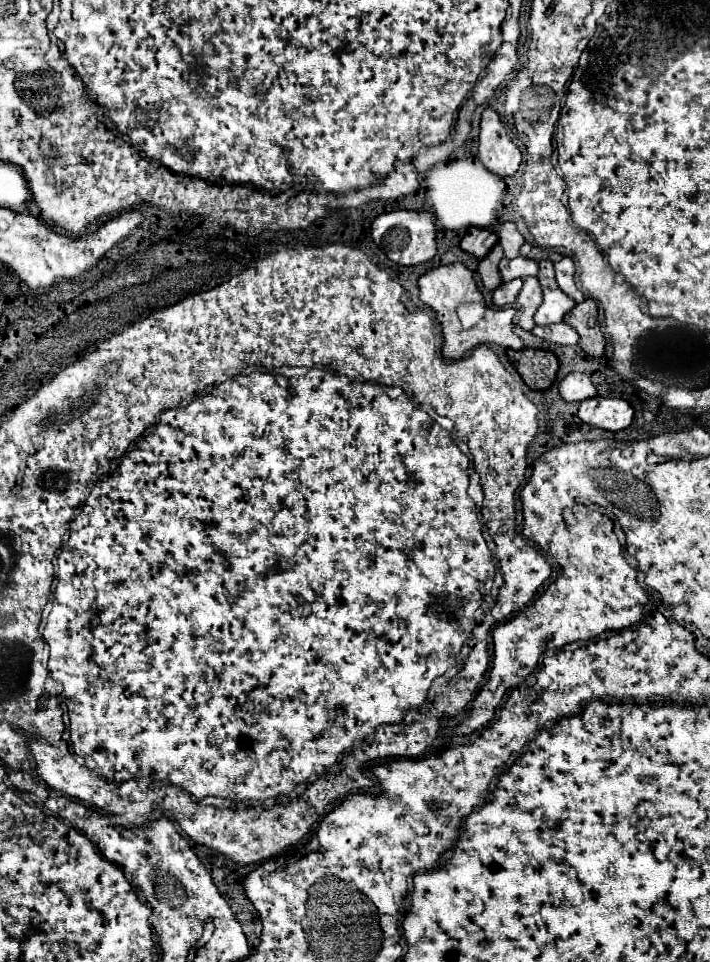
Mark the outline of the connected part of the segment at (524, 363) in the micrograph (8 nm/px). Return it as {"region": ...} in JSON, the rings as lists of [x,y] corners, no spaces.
{"region":[[[519,349],[519,351],[509,351],[509,359],[531,389],[545,391],[553,385],[559,361],[551,351]]]}

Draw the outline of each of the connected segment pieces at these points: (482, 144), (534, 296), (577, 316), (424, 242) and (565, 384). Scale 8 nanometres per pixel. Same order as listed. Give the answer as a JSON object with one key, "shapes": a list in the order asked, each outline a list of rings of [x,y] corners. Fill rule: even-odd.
{"shapes":[[[[485,109],[481,117],[479,133],[479,159],[495,175],[513,175],[521,165],[521,151],[511,143],[499,115],[493,109]]],[[[527,277],[523,281],[523,289],[519,291],[519,297],[517,297],[517,303],[521,307],[521,319],[519,319],[521,329],[531,331],[535,327],[533,315],[541,305],[541,297],[543,297],[543,293],[541,293],[541,285],[539,285],[537,277]]],[[[585,299],[575,305],[567,315],[565,323],[569,323],[579,333],[579,345],[587,355],[601,357],[605,353],[605,335],[599,325],[597,303],[593,299]]],[[[391,211],[385,215],[379,215],[371,223],[371,235],[373,241],[377,243],[379,249],[385,251],[385,255],[397,263],[397,265],[419,265],[427,263],[435,257],[437,247],[435,247],[435,219],[431,213],[419,213],[419,211]]],[[[569,373],[561,383],[559,383],[559,395],[569,401],[569,403],[581,403],[589,397],[597,395],[595,385],[591,379],[583,373]]]]}

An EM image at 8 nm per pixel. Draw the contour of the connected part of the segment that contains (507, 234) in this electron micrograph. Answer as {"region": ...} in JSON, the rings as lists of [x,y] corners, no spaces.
{"region":[[[499,223],[493,227],[493,231],[499,237],[499,245],[505,251],[507,259],[513,259],[519,255],[519,247],[525,243],[523,235],[517,231],[517,227],[513,223]]]}

